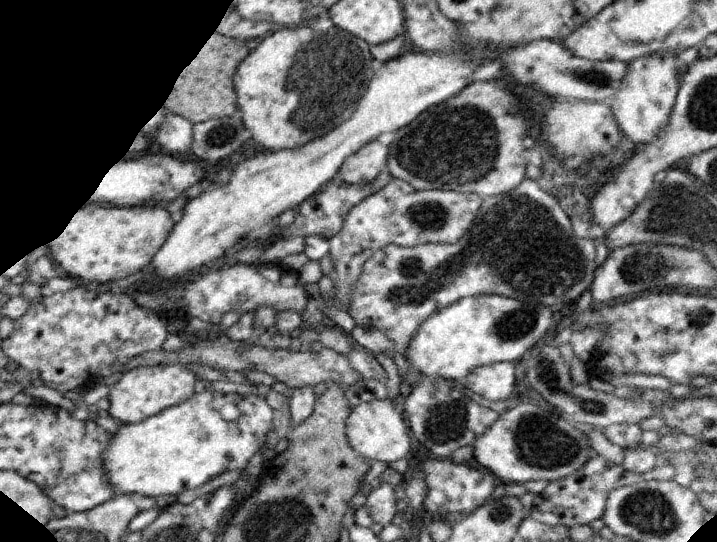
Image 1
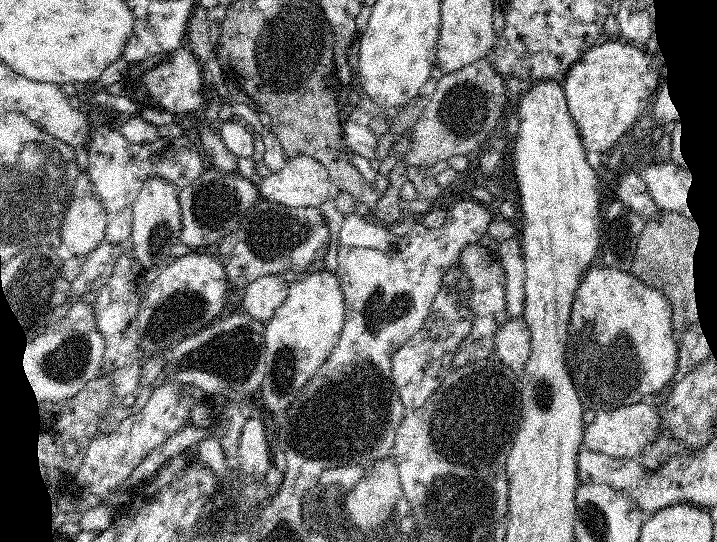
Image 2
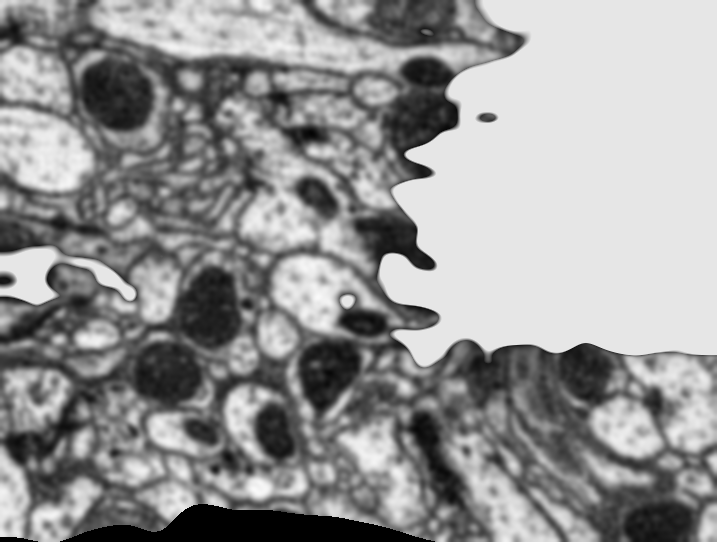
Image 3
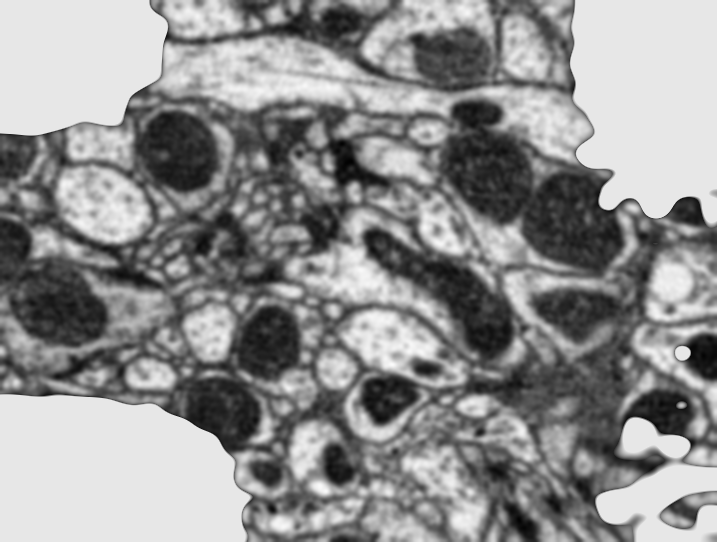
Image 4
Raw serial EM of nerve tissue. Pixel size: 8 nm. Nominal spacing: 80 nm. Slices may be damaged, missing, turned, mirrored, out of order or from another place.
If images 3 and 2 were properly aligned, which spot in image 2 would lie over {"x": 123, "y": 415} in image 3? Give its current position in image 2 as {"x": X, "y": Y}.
{"x": 164, "y": 166}

